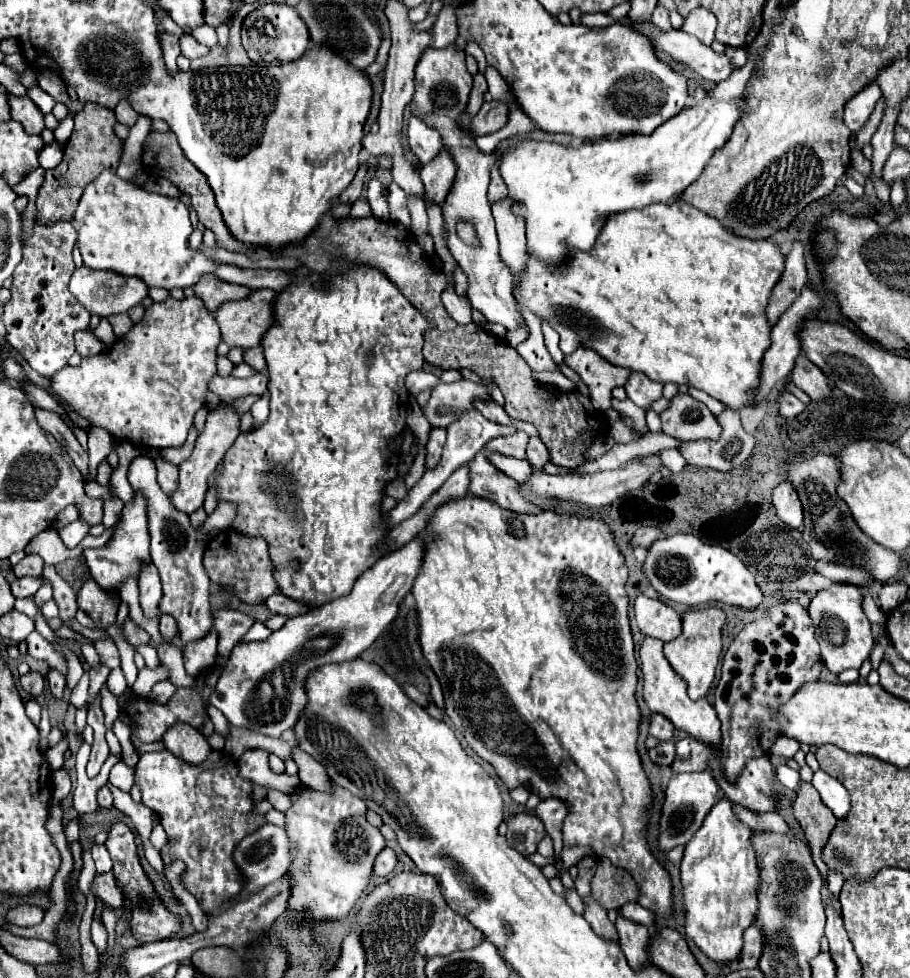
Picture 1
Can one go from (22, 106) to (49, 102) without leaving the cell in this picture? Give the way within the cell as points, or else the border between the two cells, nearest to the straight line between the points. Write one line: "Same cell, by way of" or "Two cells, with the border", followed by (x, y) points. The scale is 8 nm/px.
Two cells, with the border (27, 96), (37, 105), (39, 111), (44, 116)

